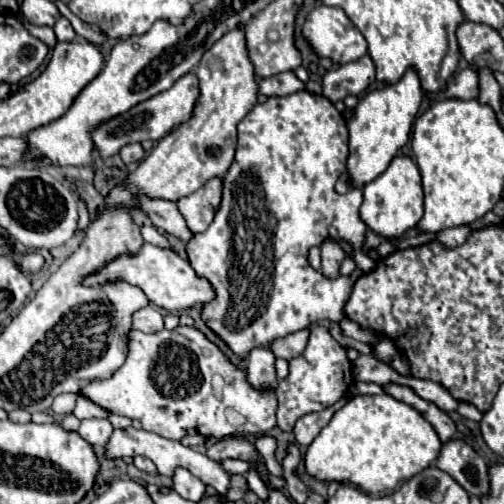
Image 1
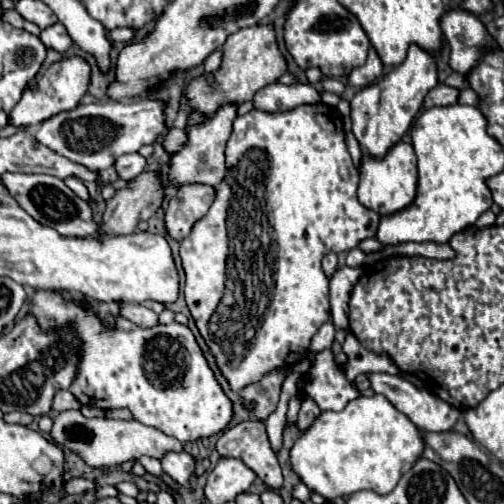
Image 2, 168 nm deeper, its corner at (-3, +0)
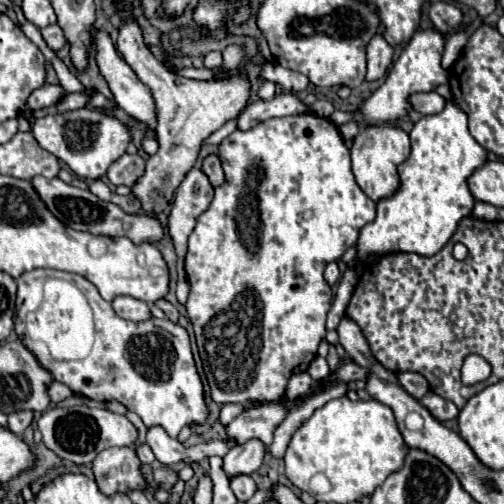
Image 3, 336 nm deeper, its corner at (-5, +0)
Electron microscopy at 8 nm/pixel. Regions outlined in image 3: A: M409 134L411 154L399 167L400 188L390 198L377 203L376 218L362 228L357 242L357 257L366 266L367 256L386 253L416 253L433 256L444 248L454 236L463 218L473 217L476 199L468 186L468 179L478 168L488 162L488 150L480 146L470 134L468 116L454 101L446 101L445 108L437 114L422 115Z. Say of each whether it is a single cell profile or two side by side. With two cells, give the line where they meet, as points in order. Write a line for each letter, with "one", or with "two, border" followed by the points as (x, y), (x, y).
A: one

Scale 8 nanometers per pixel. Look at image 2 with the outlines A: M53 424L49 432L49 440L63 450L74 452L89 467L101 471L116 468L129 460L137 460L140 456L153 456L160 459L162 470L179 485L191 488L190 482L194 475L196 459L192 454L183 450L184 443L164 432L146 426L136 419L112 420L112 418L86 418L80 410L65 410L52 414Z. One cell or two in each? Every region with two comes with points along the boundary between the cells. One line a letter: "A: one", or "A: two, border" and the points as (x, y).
A: two, border (182, 450), (167, 451), (160, 459)

